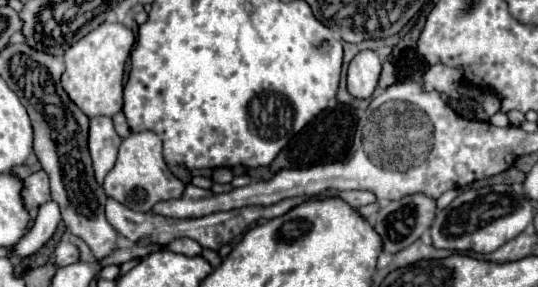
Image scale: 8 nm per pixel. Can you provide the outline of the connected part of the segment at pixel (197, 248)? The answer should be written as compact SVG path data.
M178 238L170 244L166 244L166 250L178 252L178 254L184 254L184 256L198 256L202 252L202 246L192 238Z

